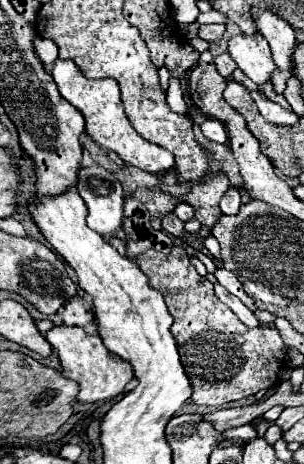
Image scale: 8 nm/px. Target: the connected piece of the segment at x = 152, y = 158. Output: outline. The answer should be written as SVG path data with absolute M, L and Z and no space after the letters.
M57 60L53 64L53 72L51 72L59 94L71 102L83 116L85 116L85 132L87 136L103 150L111 150L115 152L125 164L131 164L143 172L149 172L157 178L165 176L167 170L171 170L175 166L175 158L169 150L147 142L145 138L141 138L131 122L125 118L123 112L123 102L119 96L119 86L113 78L103 78L103 80L89 80L81 74L81 70L71 62L71 60Z

